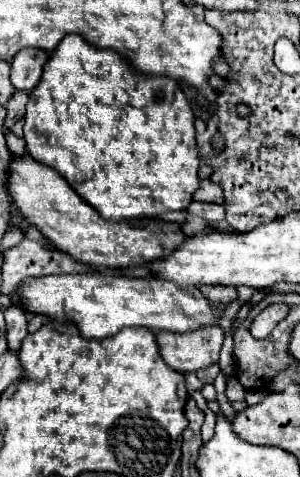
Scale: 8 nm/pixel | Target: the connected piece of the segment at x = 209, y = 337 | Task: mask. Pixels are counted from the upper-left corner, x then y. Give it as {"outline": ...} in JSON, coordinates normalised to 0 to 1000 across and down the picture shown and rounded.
{"outline":[[[680,681],[680,690],[627,698],[513,694],[527,732],[560,769],[613,782],[660,778],[727,761],[727,740],[747,715],[733,681]]]}

